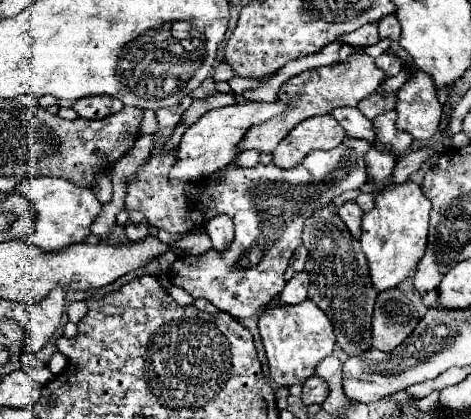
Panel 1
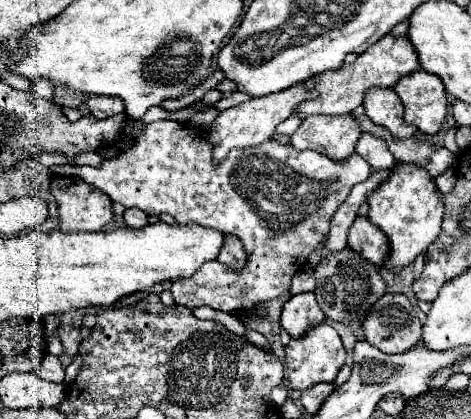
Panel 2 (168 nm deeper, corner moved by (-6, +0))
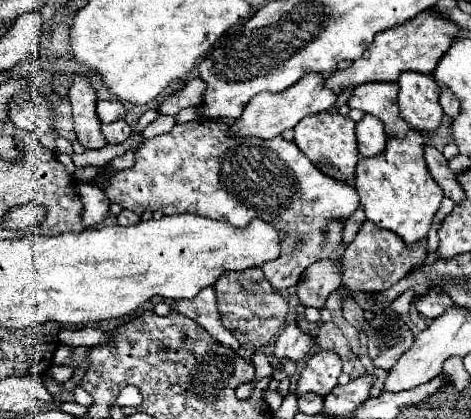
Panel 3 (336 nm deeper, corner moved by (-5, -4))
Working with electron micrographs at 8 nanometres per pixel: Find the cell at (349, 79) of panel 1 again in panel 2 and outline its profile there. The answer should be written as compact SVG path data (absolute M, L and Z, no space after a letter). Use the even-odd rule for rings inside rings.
M388 33L376 45L372 45L372 49L358 55L358 59L352 65L342 65L340 69L332 69L328 73L320 73L316 77L310 77L304 85L308 89L316 89L318 97L300 105L300 109L296 113L300 117L308 117L308 115L316 115L316 113L346 115L352 109L356 109L358 105L362 105L364 93L370 87L394 87L400 77L404 77L408 73L414 73L418 69L420 69L418 55L416 55L408 35L394 37L394 35Z

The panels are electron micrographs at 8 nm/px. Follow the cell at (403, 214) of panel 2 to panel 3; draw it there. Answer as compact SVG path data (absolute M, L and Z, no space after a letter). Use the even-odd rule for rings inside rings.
M411 129L405 139L391 137L381 157L361 159L357 163L355 187L361 195L361 207L367 219L377 227L397 233L407 247L427 237L443 199L443 191L431 173L427 173L423 159L423 137L415 129Z

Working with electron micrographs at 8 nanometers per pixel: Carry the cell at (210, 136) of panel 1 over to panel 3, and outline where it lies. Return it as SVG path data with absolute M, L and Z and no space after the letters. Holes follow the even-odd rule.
M309 73L309 77L303 77L303 81L297 81L291 89L285 89L283 93L255 95L243 109L243 115L239 119L235 119L235 123L229 127L229 133L237 135L237 137L273 139L273 137L281 135L285 129L293 129L303 117L331 109L335 101L337 101L337 95L323 85L323 75Z

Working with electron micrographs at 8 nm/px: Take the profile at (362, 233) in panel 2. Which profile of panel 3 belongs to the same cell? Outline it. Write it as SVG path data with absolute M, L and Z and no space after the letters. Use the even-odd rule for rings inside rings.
M365 221L353 243L347 245L343 255L343 285L355 291L387 291L397 281L407 277L415 265L427 257L425 239L415 243L411 249L399 241L399 237L387 229L377 227L371 221Z

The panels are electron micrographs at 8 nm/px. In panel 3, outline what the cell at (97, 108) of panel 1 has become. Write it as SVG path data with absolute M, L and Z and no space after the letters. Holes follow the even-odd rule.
M97 101L97 117L101 123L113 123L125 117L125 107L121 101Z

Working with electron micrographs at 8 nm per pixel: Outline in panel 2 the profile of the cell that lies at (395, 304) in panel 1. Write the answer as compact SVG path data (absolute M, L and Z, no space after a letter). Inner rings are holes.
M386 293L384 297L380 297L376 301L372 311L366 315L362 329L366 333L366 341L370 345L374 345L376 349L380 349L382 353L406 353L408 349L412 349L420 341L422 323L416 317L414 307L410 305L410 301L404 295Z

